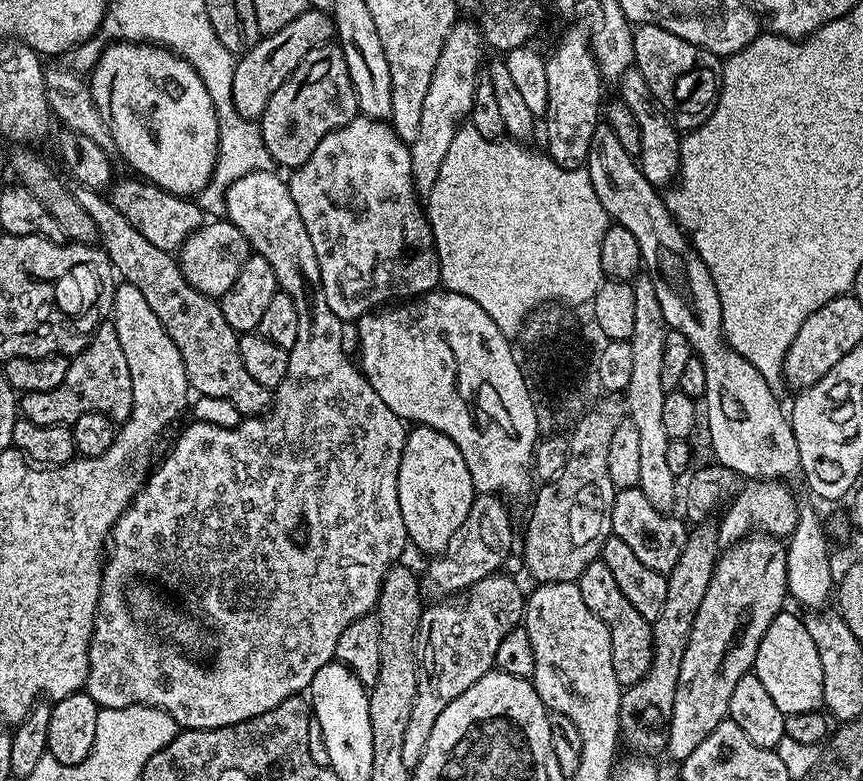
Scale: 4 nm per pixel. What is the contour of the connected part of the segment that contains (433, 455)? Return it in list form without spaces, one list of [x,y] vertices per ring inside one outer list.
[[[416,426],[405,435],[402,462],[398,466],[398,506],[402,510],[402,522],[406,522],[406,534],[411,547],[427,554],[442,554],[448,548],[450,538],[466,522],[466,514],[470,514],[470,506],[478,493],[470,478],[470,470],[466,466],[466,458],[454,446],[446,434],[433,428]]]

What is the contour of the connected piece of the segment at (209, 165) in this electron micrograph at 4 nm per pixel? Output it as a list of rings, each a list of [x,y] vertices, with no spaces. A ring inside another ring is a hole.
[[[112,42],[105,47],[103,54],[98,58],[98,62],[90,70],[90,87],[92,97],[98,108],[98,114],[102,116],[102,122],[110,130],[110,138],[114,138],[119,159],[124,159],[136,171],[133,173],[137,177],[147,180],[150,184],[156,184],[162,190],[172,192],[175,196],[189,198],[195,197],[208,185],[216,165],[218,146],[222,142],[221,117],[214,110],[214,102],[210,102],[210,93],[206,90],[202,78],[198,78],[198,70],[194,70],[194,66],[190,66],[190,62],[183,60],[177,52],[172,52],[169,48],[161,48],[160,45],[151,42]]]

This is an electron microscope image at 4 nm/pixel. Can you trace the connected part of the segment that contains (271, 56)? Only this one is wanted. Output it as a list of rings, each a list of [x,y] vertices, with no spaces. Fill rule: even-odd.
[[[309,7],[307,12],[298,14],[294,22],[282,26],[282,30],[261,35],[260,41],[239,57],[234,70],[234,106],[236,113],[246,119],[255,121],[263,116],[270,98],[274,98],[274,90],[294,74],[298,62],[310,54],[319,44],[327,44],[333,39],[334,23],[327,11]]]

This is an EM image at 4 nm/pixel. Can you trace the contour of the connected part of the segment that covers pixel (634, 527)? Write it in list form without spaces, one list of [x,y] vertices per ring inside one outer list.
[[[639,487],[621,488],[614,498],[612,535],[622,538],[622,542],[626,542],[626,546],[630,546],[630,550],[638,554],[640,561],[650,566],[650,570],[667,574],[678,562],[682,554],[682,546],[686,546],[689,533],[689,529],[684,528],[685,521],[679,515],[677,516],[654,510],[654,506],[650,506],[646,494],[642,494]]]

